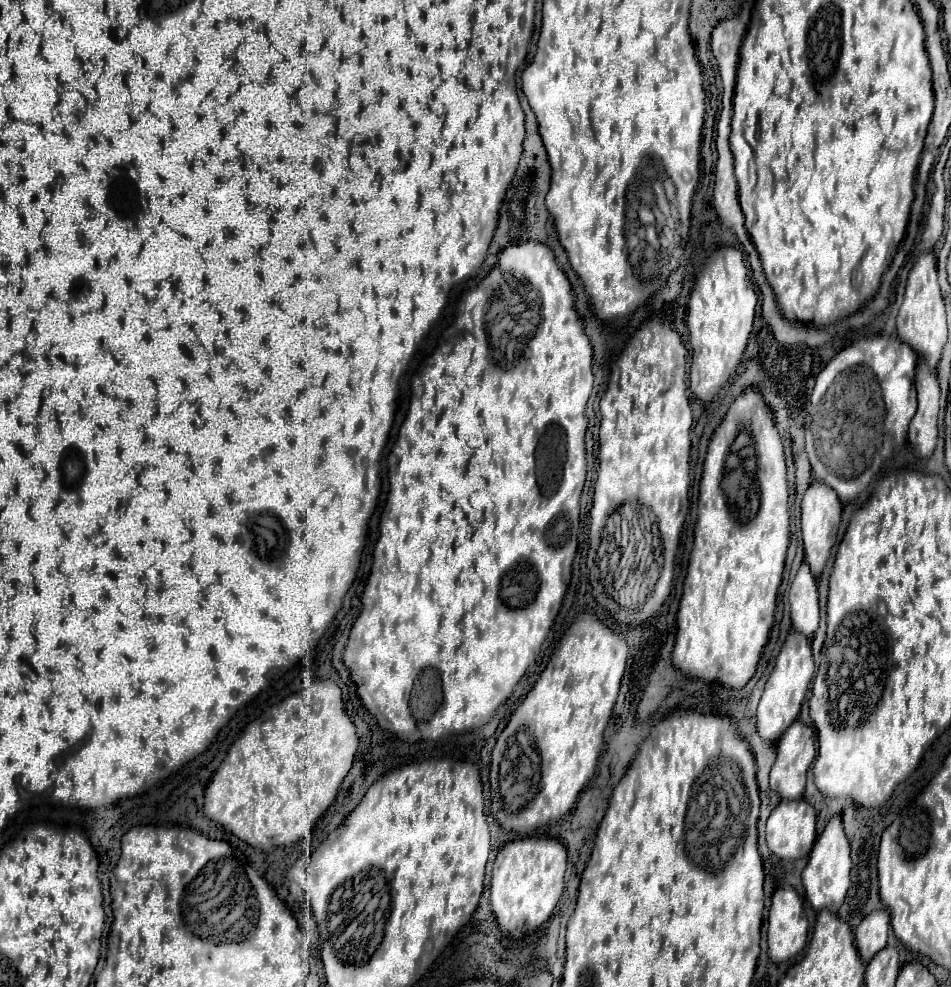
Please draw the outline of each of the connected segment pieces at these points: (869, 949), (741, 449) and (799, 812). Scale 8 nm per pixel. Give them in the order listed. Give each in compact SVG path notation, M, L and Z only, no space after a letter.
M880 908L870 912L854 930L856 948L864 962L868 962L876 952L880 952L886 946L888 924L890 924L890 914L886 908Z
M746 388L730 404L724 420L714 430L704 460L698 498L698 520L694 528L694 548L690 552L684 594L676 616L678 632L676 646L672 652L672 662L682 674L702 678L706 682L718 680L720 684L730 688L742 688L752 678L774 622L776 592L782 580L786 550L790 544L788 518L790 516L784 444L780 432L776 430L774 414L764 402L760 390Z
M780 800L766 822L766 844L784 860L808 856L816 840L816 814L804 800Z

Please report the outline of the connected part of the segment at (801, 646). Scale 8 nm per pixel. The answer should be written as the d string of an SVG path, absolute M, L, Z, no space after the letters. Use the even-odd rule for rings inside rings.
M790 630L790 634L776 658L774 670L772 670L770 678L766 680L764 694L758 704L756 728L764 740L776 742L780 738L780 734L784 732L784 728L788 728L788 724L792 724L798 718L800 706L808 692L808 684L810 684L812 676L814 676L814 660L812 660L812 652L810 652L810 640L802 632Z

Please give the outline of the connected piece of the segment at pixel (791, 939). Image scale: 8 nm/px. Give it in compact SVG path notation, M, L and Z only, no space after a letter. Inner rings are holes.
M780 886L772 894L768 916L768 956L772 962L784 962L800 954L808 938L808 920L802 900L792 886Z

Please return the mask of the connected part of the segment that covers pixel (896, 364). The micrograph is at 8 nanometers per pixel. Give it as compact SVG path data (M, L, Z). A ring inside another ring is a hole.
M860 338L840 350L828 366L818 374L816 386L812 390L808 414L810 414L810 430L814 444L806 444L806 452L812 464L812 472L818 480L832 486L842 502L848 502L856 498L878 474L882 462L892 456L894 444L896 448L902 446L908 424L916 412L914 402L914 368L916 368L916 352L908 348L898 338ZM836 382L838 386L846 388L842 394L836 394Z

